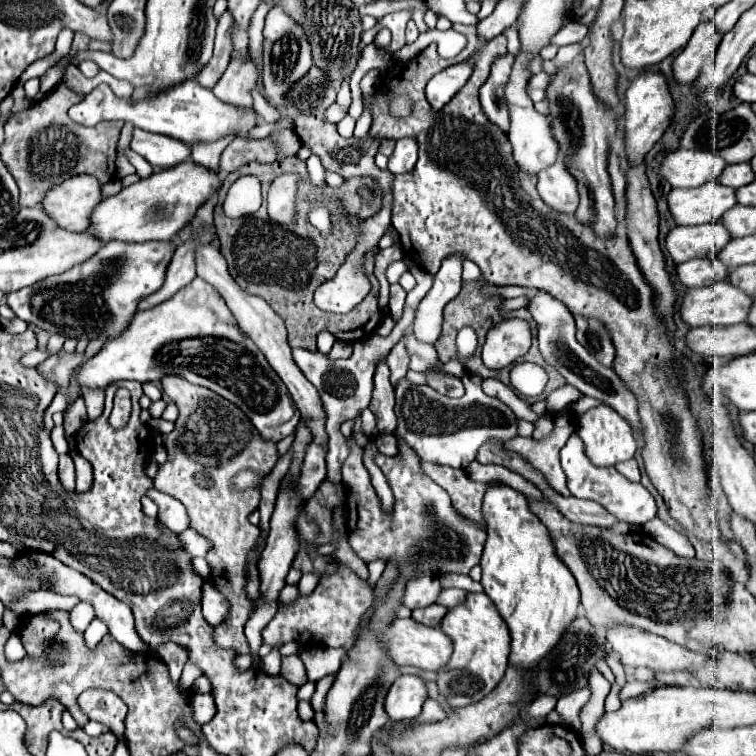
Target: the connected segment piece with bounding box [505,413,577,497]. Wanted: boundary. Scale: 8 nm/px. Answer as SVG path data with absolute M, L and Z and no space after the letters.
M559 414L554 417L554 429L541 441L535 441L533 437L515 437L505 443L509 451L515 451L529 459L535 469L539 469L549 485L555 487L557 493L569 497L569 489L565 485L565 475L559 465L559 449L565 445L569 435L577 429L577 421L568 414Z

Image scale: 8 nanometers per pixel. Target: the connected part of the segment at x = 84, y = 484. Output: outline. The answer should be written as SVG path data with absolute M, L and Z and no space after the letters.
M77 451L70 452L73 459L75 469L77 469L77 491L85 493L91 489L93 485L93 469L91 463L87 459L83 459Z

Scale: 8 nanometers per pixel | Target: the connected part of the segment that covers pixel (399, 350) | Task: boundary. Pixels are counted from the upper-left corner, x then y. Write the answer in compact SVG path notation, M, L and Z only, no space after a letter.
M399 341L393 349L391 349L391 353L389 353L389 357L387 357L387 365L389 365L389 369L391 369L391 385L393 387L397 387L397 383L405 377L405 373L407 373L407 365L409 365L409 355L407 355L407 351L405 351L405 345L403 345L403 341Z

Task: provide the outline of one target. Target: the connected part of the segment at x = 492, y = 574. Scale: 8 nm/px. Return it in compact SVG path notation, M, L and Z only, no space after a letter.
M493 483L485 491L481 509L483 509L485 533L487 533L487 541L481 557L481 569L483 569L481 583L485 587L485 593L493 599L501 617L509 625L509 631L511 631L509 661L515 665L521 665L523 669L529 669L529 667L535 667L557 645L569 621L575 619L577 607L579 607L579 589L569 567L565 567L565 563L557 557L557 551L553 549L547 527L537 519L537 515L531 513L527 497L523 493L503 483Z

